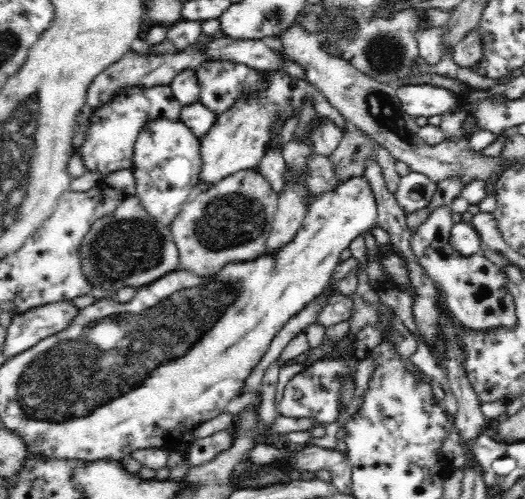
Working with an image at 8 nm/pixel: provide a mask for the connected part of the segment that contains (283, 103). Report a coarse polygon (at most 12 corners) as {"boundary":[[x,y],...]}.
{"boundary":[[284,69],[258,72],[199,138],[195,187],[256,170],[287,120],[312,101],[345,118],[314,84]]}

